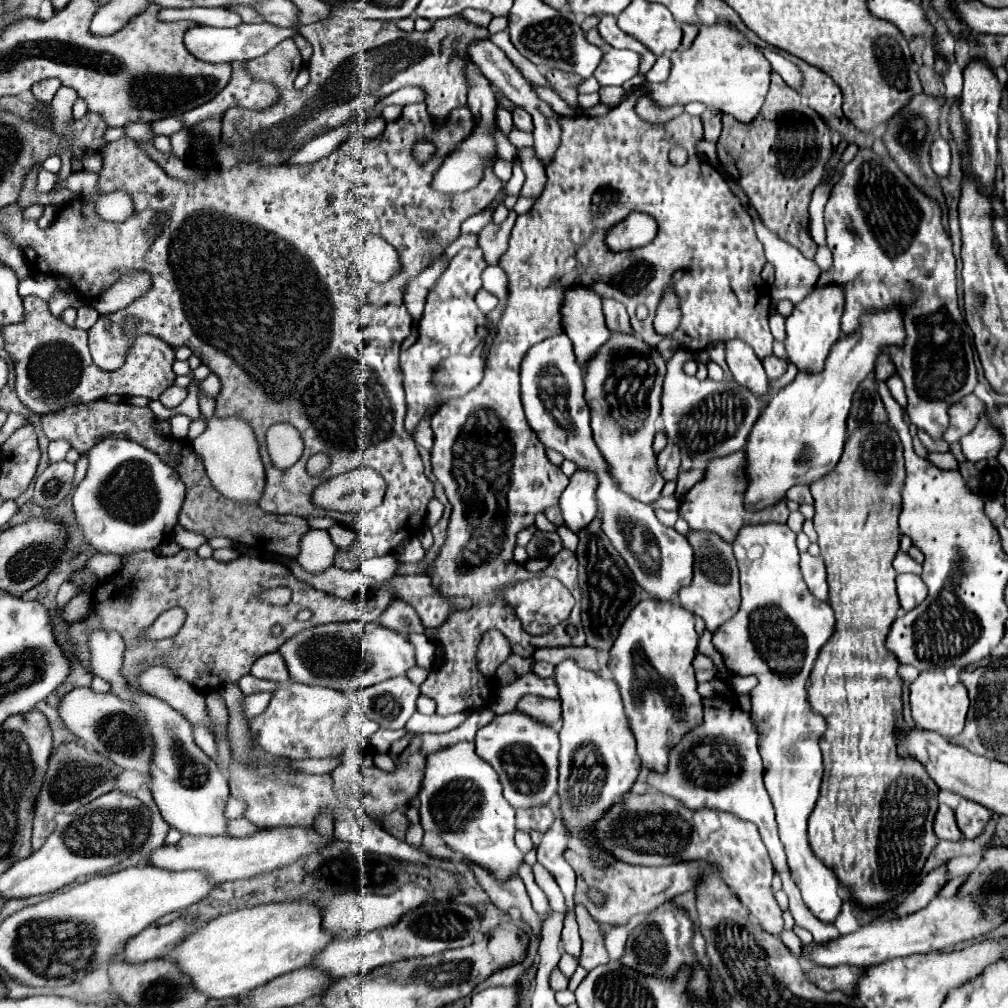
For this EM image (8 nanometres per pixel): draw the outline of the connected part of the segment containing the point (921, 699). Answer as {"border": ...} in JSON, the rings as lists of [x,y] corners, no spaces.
{"border":[[[920,672],[920,676],[910,684],[910,706],[912,718],[920,730],[936,732],[944,738],[958,736],[964,730],[964,720],[968,712],[968,692],[966,686],[948,686],[944,672]]]}

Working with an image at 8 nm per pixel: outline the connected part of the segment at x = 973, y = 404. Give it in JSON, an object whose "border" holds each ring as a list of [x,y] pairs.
{"border":[[[974,394],[964,396],[960,402],[956,402],[948,408],[950,426],[946,428],[942,440],[948,444],[958,442],[962,436],[972,432],[972,428],[976,426],[976,422],[980,420],[980,416],[984,412],[986,412],[986,406]]]}

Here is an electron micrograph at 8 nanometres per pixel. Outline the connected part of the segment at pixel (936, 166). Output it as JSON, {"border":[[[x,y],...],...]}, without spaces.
{"border":[[[936,138],[932,142],[930,162],[932,162],[932,170],[936,172],[936,176],[944,178],[948,174],[948,170],[950,170],[950,146],[944,138]]]}

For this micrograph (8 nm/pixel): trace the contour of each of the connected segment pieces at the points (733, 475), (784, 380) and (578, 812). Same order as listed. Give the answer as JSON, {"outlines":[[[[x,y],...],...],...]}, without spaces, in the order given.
{"outlines":[[[[744,448],[742,452],[734,452],[732,456],[722,456],[716,460],[710,460],[704,472],[704,478],[682,498],[680,504],[680,514],[684,516],[684,520],[688,522],[688,526],[692,530],[708,530],[708,532],[716,532],[720,534],[726,542],[734,542],[738,530],[746,524],[764,524],[764,522],[780,522],[784,524],[788,520],[788,506],[786,506],[786,498],[780,504],[772,504],[772,508],[764,508],[760,512],[748,512],[742,506],[742,496],[744,496],[744,488],[748,486],[744,476],[746,472],[744,468]]],[[[788,362],[788,370],[786,370],[786,374],[784,374],[780,380],[770,382],[770,386],[772,386],[772,388],[784,388],[784,386],[788,386],[788,384],[794,380],[796,374],[798,374],[798,368],[796,368],[792,362]]],[[[564,660],[552,674],[562,704],[564,726],[560,730],[560,778],[558,796],[564,824],[590,854],[596,866],[610,864],[610,854],[602,852],[592,840],[592,826],[610,806],[620,802],[622,794],[640,774],[640,760],[636,756],[636,742],[624,716],[622,698],[614,680],[604,680],[592,670],[580,668],[574,660]]]]}

